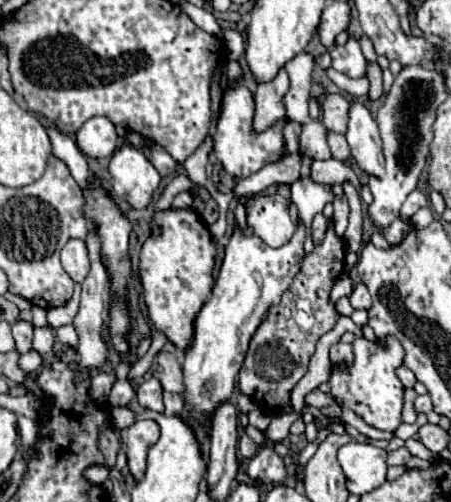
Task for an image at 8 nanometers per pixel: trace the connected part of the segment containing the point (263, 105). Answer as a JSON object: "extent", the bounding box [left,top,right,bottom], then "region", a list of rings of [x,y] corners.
{"extent":[253,69,289,133],"region":[[[281,69],[271,83],[257,85],[253,133],[263,133],[271,125],[287,119],[287,111],[283,109],[283,97],[287,89],[289,89],[289,75],[285,69]]]}

